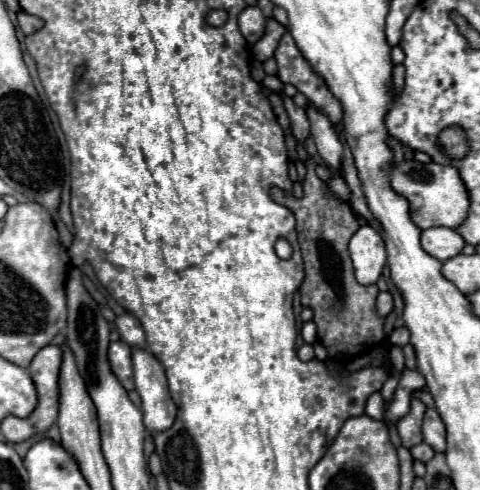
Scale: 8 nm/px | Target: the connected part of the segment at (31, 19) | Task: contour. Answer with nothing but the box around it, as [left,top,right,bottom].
[18,11,42,35]

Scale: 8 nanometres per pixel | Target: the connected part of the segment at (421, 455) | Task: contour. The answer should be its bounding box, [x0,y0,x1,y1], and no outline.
[410,443,434,461]

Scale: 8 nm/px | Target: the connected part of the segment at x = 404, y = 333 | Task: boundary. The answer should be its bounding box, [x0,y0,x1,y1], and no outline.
[390,327,410,347]

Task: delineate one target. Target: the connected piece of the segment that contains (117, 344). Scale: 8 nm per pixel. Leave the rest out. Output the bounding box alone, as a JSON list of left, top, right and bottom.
[108,341,134,391]

